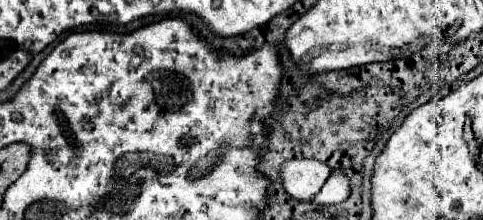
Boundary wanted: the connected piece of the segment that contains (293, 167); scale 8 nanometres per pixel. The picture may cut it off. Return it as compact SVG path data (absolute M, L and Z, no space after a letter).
M292 159L280 165L284 191L294 199L308 199L322 189L330 177L330 167L316 159Z

